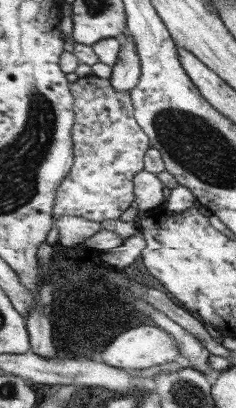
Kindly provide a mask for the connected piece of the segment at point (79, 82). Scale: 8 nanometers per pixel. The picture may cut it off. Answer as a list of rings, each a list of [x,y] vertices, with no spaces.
[[[91,73],[84,77],[75,77],[70,84],[74,97],[75,121],[71,128],[73,140],[74,163],[68,176],[56,189],[54,214],[58,216],[80,216],[102,223],[104,220],[121,220],[134,208],[136,196],[136,177],[145,170],[145,156],[148,153],[148,135],[142,130],[134,116],[133,102],[130,93],[118,92],[109,79],[99,78]]]

